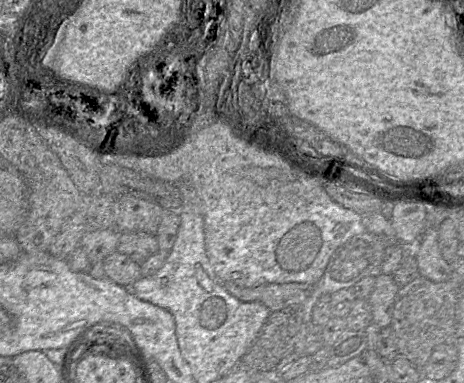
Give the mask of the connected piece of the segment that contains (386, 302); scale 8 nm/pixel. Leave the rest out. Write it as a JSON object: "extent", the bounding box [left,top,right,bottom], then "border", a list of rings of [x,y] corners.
{"extent":[367,273,399,328],"border":[[[381,273],[375,278],[374,288],[367,300],[372,322],[380,328],[391,326],[393,304],[399,288],[392,275]]]}

